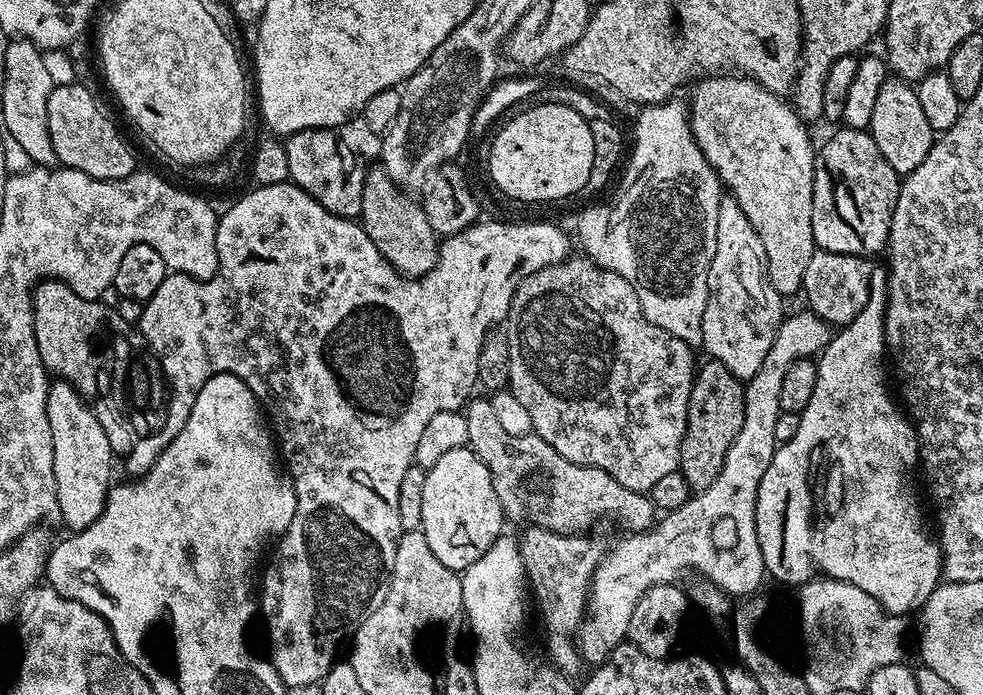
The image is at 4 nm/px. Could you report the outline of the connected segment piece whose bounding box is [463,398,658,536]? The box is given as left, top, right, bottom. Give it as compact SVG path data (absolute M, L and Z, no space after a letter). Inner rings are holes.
M469 399L463 409L468 435L467 447L471 448L474 455L484 463L486 470L490 470L490 482L494 482L494 494L498 494L498 502L509 521L528 519L529 525L548 528L563 536L591 533L592 524L600 524L603 520L609 520L610 523L625 528L623 531L628 534L646 532L653 527L658 512L645 493L628 490L626 486L622 486L622 482L610 478L606 470L582 466L562 458L562 454L558 454L558 450L554 450L554 446L550 446L550 442L546 442L541 436L506 434L498 418L494 418L491 399L476 399Z

